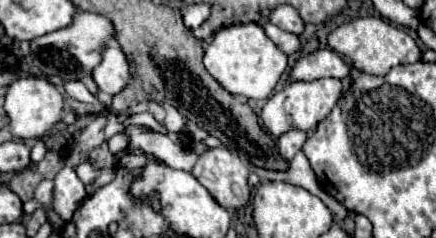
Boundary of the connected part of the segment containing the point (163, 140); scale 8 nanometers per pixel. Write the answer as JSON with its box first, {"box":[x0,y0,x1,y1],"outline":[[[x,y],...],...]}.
{"box":[123,125,197,171],"outline":[[[129,125],[123,129],[125,135],[129,135],[127,149],[143,149],[145,153],[153,153],[163,163],[167,163],[173,169],[179,171],[191,171],[197,153],[193,149],[185,149],[177,143],[173,143],[165,133],[147,129],[145,125]]]}

